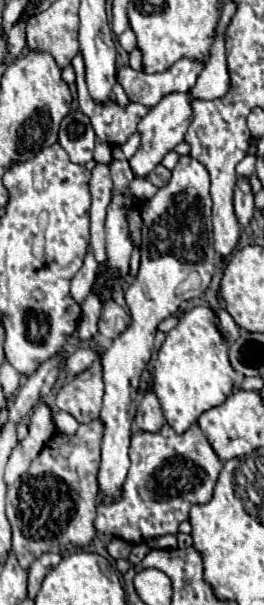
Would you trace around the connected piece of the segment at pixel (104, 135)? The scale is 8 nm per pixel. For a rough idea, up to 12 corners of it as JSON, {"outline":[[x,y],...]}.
{"outline":[[74,60],[78,104],[102,144],[124,144],[150,110],[88,96],[84,60]]}

